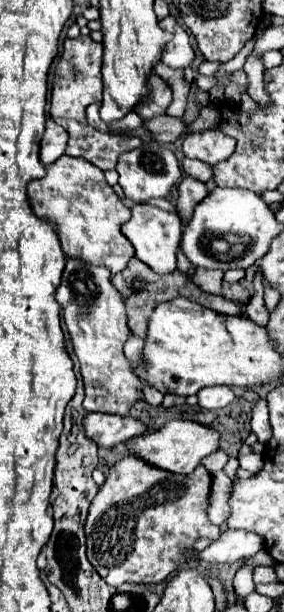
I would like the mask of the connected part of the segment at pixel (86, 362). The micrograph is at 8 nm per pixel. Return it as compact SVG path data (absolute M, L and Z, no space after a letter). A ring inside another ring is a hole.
M67 259L55 299L63 309L67 331L71 335L71 341L75 343L73 351L81 363L81 375L85 385L85 411L117 413L123 417L129 415L129 409L135 401L143 399L143 393L141 381L133 375L133 367L123 355L129 327L121 293L113 287L109 269L89 265L83 259Z

